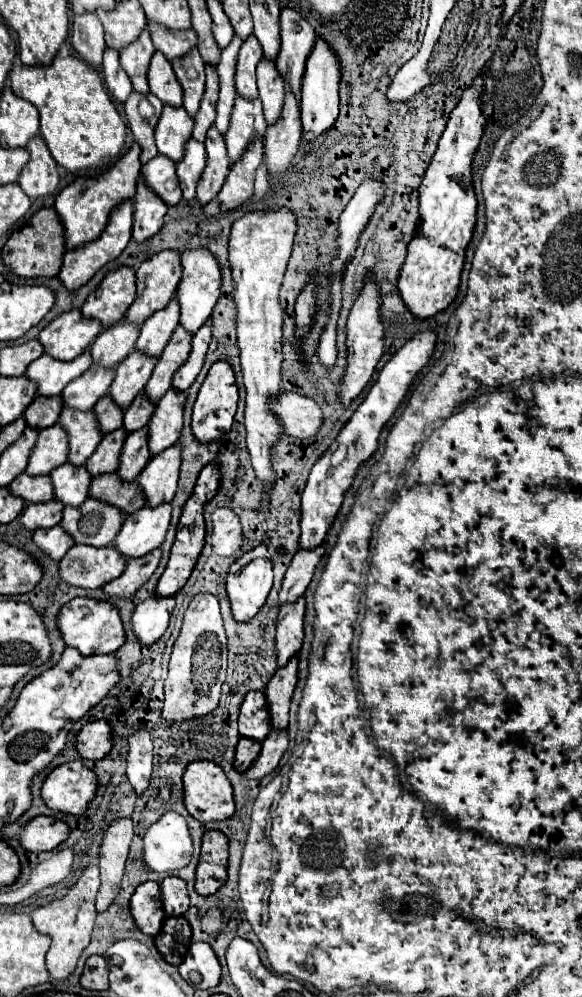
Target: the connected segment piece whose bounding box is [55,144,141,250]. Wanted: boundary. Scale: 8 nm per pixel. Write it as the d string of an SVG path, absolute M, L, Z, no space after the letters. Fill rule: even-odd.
M133 144L131 150L99 178L81 176L73 184L69 184L65 190L61 190L61 194L55 200L55 210L65 228L65 250L75 250L83 244L97 240L103 234L103 230L109 222L111 210L135 196L139 174L141 174L139 148L137 148L137 144Z

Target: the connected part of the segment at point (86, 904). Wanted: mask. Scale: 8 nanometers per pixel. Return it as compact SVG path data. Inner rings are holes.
M89 864L85 868L85 872L81 874L81 878L71 886L71 890L63 898L57 898L45 906L39 906L31 914L35 928L53 938L51 948L47 952L47 970L49 970L51 978L55 978L55 980L63 980L73 972L81 952L89 944L93 922L97 916L97 912L95 912L97 890L99 890L99 866Z

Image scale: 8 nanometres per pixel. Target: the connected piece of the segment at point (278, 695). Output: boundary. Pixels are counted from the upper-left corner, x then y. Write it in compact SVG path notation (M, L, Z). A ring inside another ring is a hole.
M297 658L289 660L285 668L279 668L265 688L265 698L269 704L271 726L275 730L287 730L289 722L289 700L297 684Z

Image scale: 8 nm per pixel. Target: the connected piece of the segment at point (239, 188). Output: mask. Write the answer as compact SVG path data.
M253 144L253 148L249 148L249 152L245 152L245 160L241 160L241 164L231 166L231 172L229 172L221 192L217 194L215 200L211 200L203 208L203 214L217 216L217 214L223 214L223 212L229 212L229 210L241 206L245 200L249 200L253 196L255 170L261 164L261 158L263 158L261 144Z

